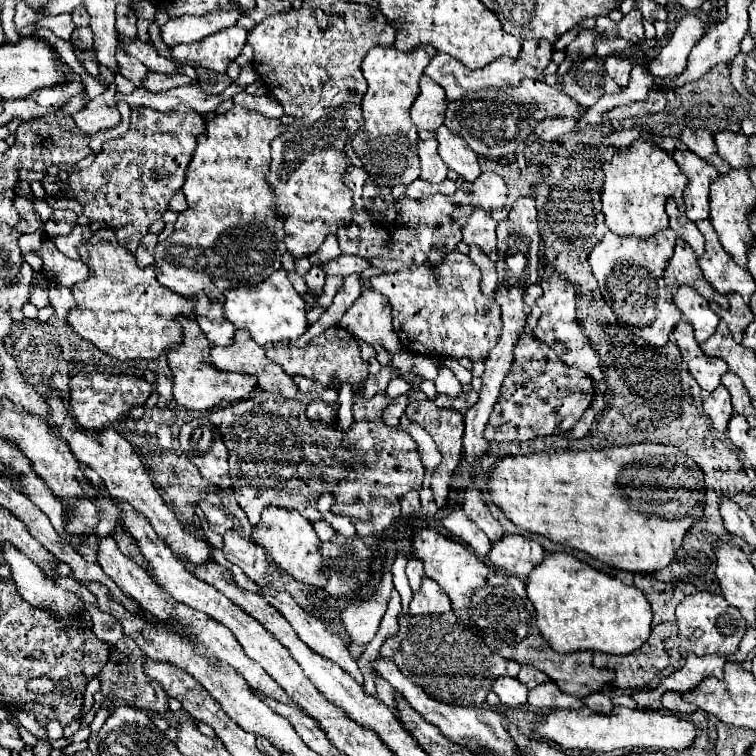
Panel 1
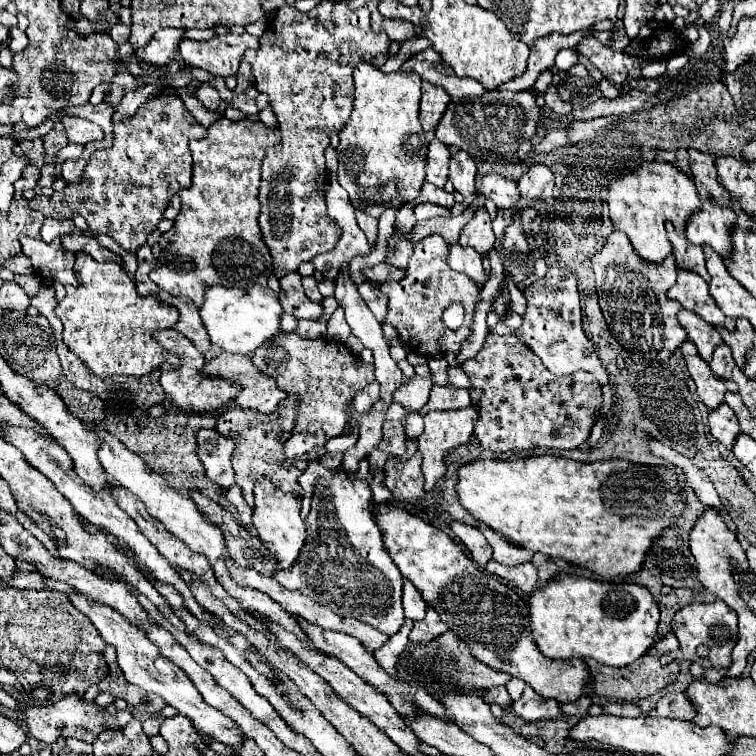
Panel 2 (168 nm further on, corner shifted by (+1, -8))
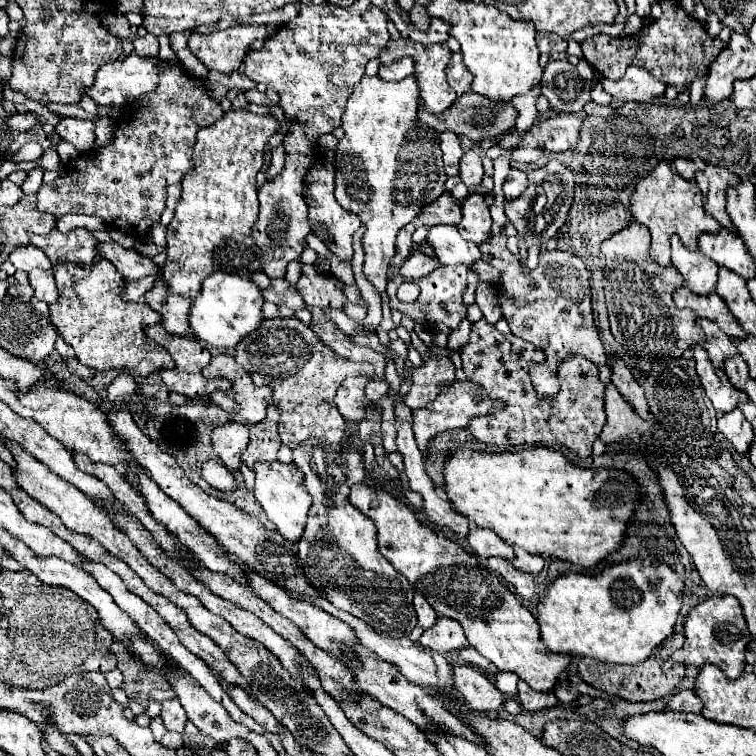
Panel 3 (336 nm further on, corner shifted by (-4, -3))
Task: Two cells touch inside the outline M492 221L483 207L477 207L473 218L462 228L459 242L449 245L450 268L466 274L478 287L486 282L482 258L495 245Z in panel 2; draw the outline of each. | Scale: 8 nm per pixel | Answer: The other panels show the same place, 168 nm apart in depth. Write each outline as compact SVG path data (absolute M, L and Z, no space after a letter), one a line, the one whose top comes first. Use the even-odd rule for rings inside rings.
M477 207L471 218L459 235L458 245L476 250L484 256L495 245L495 235L490 214L483 207Z
M457 243L449 245L448 264L456 272L463 272L471 278L478 287L482 287L486 282L486 272L482 265L481 254L471 247L464 248Z

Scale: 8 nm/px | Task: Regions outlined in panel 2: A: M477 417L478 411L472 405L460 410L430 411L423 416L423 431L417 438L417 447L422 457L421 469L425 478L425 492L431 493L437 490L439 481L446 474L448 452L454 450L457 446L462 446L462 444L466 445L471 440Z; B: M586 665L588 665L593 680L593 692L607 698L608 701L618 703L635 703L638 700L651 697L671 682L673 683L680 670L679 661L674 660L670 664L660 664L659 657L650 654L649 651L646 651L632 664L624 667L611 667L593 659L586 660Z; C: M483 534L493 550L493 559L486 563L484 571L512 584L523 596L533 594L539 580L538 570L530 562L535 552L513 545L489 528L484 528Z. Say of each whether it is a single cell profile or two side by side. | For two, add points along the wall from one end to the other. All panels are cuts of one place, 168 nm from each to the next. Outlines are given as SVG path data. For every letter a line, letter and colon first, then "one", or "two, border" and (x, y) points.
A: one
B: one
C: two, border (493, 559), (507, 565), (529, 561)

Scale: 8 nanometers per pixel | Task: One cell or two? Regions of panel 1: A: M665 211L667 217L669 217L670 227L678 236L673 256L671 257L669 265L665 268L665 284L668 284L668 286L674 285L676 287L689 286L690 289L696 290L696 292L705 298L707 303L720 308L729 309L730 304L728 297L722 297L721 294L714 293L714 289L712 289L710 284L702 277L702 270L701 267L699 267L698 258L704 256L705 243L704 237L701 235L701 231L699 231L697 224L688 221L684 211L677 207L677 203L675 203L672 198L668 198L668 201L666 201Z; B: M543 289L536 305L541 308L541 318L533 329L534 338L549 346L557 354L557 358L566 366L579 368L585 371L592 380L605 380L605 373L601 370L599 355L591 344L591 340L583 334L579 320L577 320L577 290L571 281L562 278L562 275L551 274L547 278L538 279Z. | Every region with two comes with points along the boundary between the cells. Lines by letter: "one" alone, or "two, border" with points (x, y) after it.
A: two, border (678, 239), (683, 240), (698, 257)
B: one

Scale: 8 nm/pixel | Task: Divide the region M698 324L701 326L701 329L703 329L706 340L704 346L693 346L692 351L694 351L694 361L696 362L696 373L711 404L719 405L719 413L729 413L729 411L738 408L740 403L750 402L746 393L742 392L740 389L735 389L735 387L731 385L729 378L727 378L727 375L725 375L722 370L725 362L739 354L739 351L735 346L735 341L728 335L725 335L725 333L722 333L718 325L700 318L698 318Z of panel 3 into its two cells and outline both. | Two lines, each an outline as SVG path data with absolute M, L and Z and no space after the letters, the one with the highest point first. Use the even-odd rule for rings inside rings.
M698 318L698 324L706 335L704 349L707 351L711 363L717 369L723 369L725 362L739 354L735 341L722 333L718 325L713 322Z
M694 345L692 351L701 386L711 404L719 405L719 413L729 413L738 408L740 403L750 402L746 393L731 385L722 369L713 366L704 346Z

